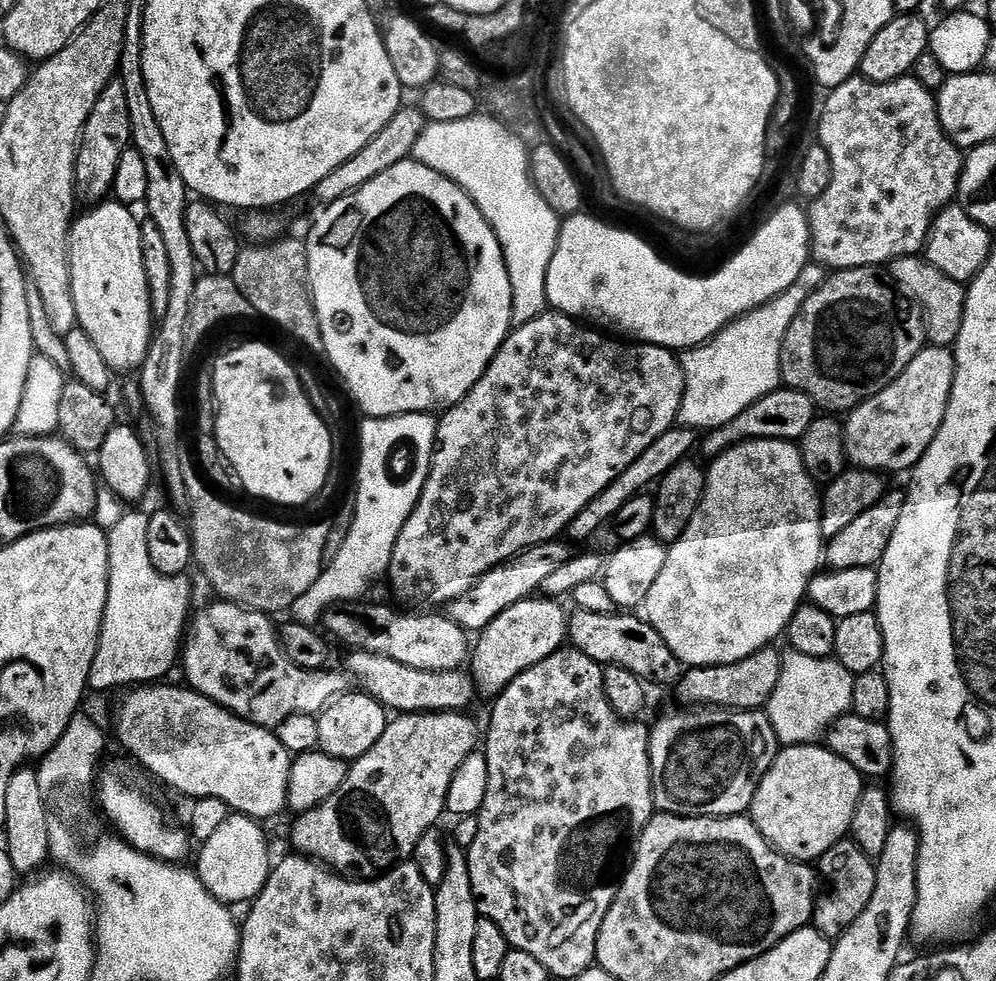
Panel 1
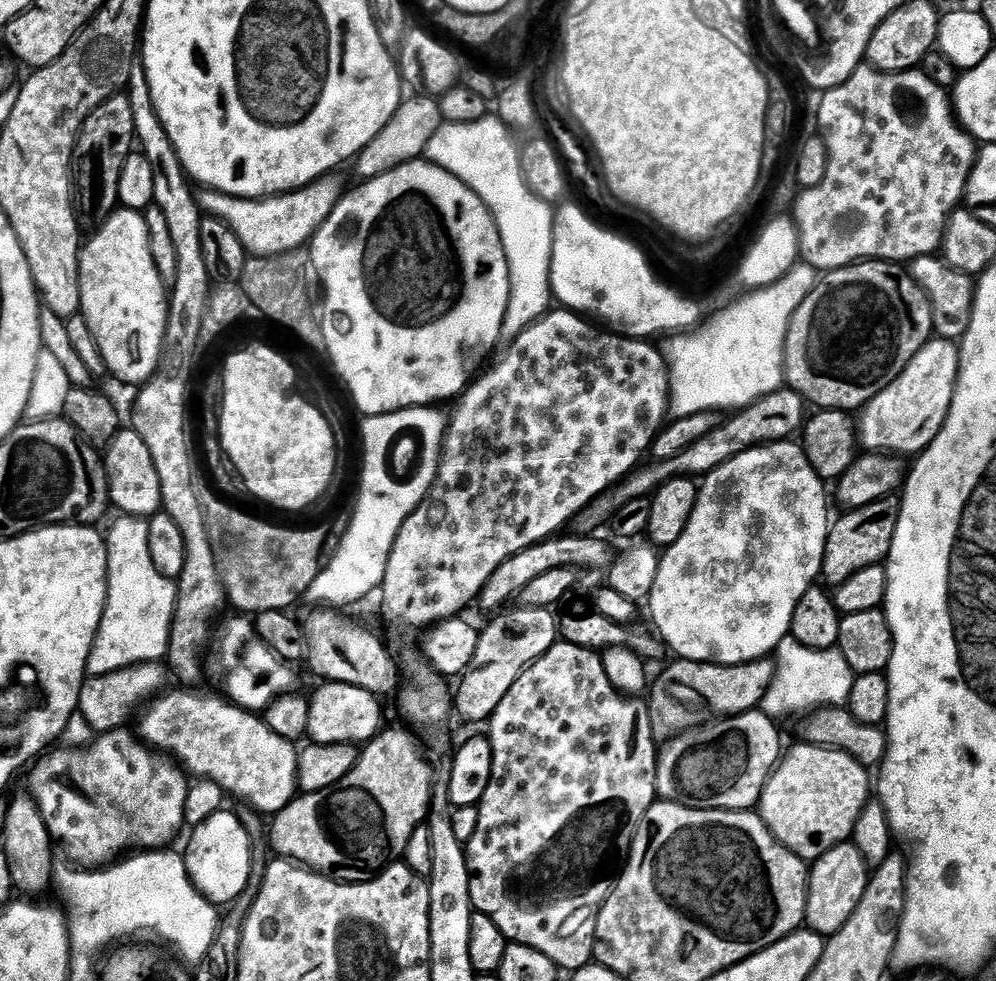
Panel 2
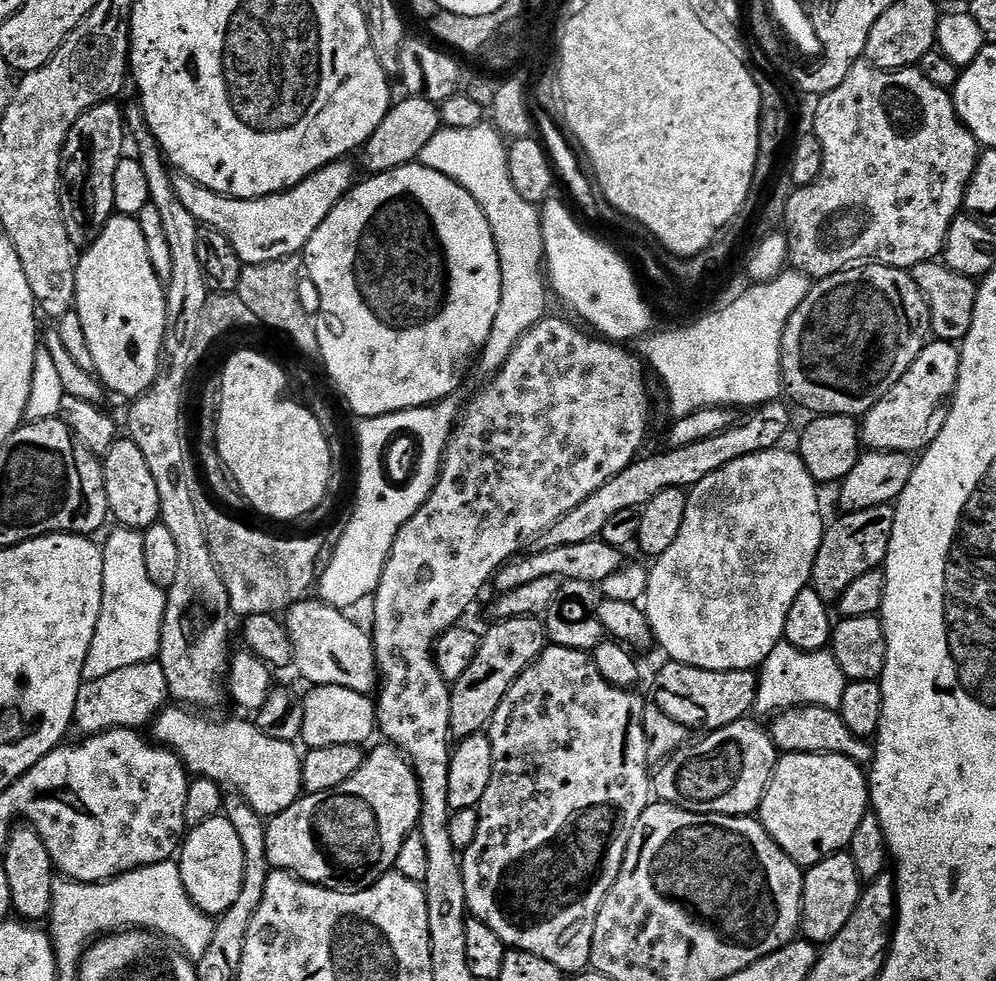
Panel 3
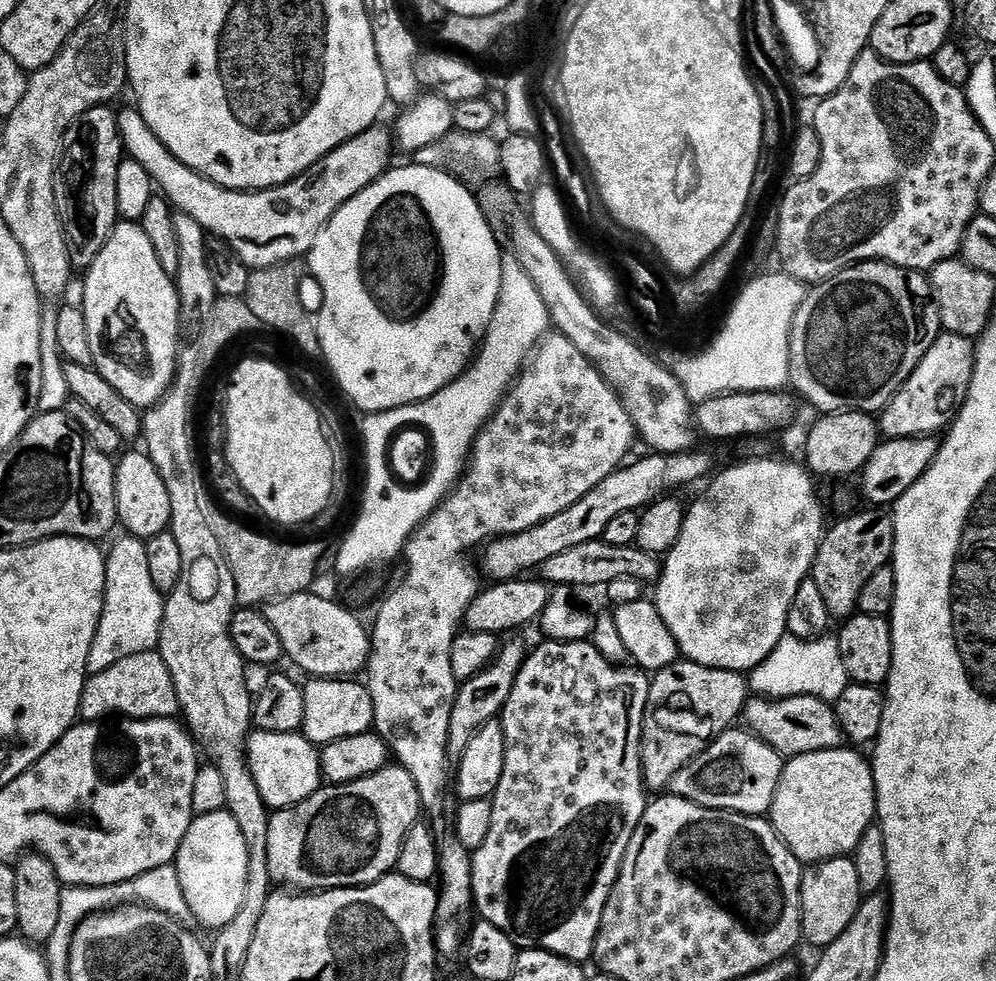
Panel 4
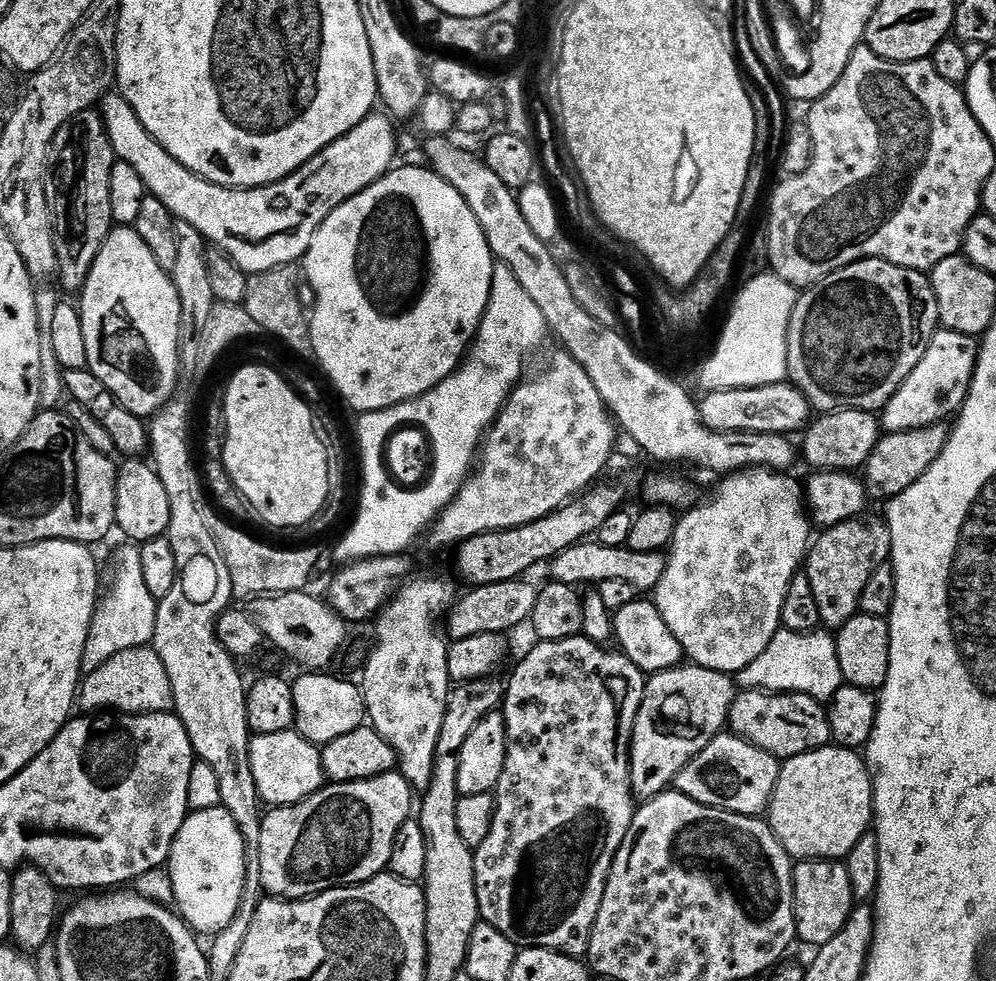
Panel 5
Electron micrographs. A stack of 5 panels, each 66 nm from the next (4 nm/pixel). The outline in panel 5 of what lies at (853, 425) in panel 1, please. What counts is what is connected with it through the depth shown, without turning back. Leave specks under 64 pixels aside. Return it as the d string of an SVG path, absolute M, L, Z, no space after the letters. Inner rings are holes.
M949 328L938 330L932 335L926 354L922 354L922 362L914 366L906 382L902 382L902 386L890 397L888 405L882 410L883 431L909 432L915 428L947 421L948 415L951 417L959 413L968 398L979 356L980 344L977 337Z

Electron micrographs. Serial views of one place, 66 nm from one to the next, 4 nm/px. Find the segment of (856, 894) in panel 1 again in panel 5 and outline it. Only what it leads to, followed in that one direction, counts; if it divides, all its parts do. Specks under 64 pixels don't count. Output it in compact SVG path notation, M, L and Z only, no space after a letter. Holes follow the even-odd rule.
M801 860L793 867L796 935L801 941L819 946L830 942L852 917L854 901L847 863L835 860Z

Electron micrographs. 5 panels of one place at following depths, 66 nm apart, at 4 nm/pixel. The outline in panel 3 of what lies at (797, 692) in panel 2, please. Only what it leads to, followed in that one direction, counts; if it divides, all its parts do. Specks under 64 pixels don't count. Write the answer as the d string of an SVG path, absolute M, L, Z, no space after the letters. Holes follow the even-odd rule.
M781 642L762 665L756 690L756 708L769 714L806 704L839 709L845 687L844 671L831 651L803 652L790 643Z

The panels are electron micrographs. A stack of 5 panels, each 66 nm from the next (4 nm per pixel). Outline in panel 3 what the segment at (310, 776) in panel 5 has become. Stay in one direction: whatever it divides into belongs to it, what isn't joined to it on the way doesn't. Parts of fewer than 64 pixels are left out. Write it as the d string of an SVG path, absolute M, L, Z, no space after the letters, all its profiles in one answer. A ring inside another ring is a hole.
M184 706L165 707L154 721L155 739L176 752L189 773L225 785L233 784L236 787L233 789L261 817L276 816L300 799L304 787L304 766L302 752L295 748L295 743L277 738L255 723L247 724L244 720L211 720L208 716L211 715Z

